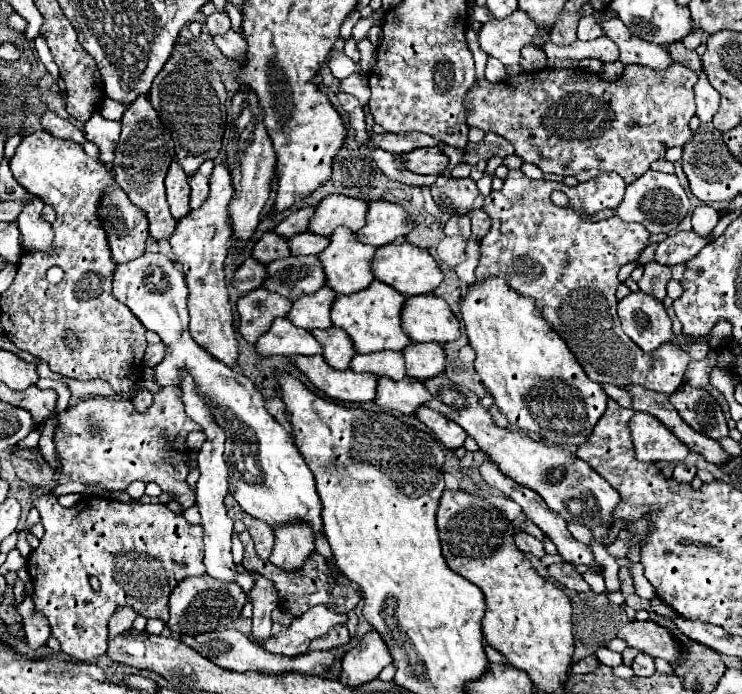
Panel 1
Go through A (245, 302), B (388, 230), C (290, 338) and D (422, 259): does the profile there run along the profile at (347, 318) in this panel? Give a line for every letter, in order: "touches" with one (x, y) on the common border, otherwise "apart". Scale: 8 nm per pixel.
A: apart
B: apart
C: apart
D: touches (391, 286)

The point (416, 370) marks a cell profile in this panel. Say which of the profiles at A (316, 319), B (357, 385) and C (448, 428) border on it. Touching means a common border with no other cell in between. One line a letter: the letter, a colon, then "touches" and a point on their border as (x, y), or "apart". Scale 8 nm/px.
A: apart
B: apart
C: apart

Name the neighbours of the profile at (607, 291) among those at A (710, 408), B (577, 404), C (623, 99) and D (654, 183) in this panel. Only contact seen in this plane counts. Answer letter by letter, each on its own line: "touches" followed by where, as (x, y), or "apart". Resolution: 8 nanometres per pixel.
A: touches (675, 390)
B: touches (547, 323)
C: touches (606, 171)
D: touches (634, 222)

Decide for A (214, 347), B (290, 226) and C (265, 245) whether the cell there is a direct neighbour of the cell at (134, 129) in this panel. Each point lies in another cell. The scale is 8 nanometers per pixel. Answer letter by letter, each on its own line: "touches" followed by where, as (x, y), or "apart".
A: touches (173, 230)
B: apart
C: apart

